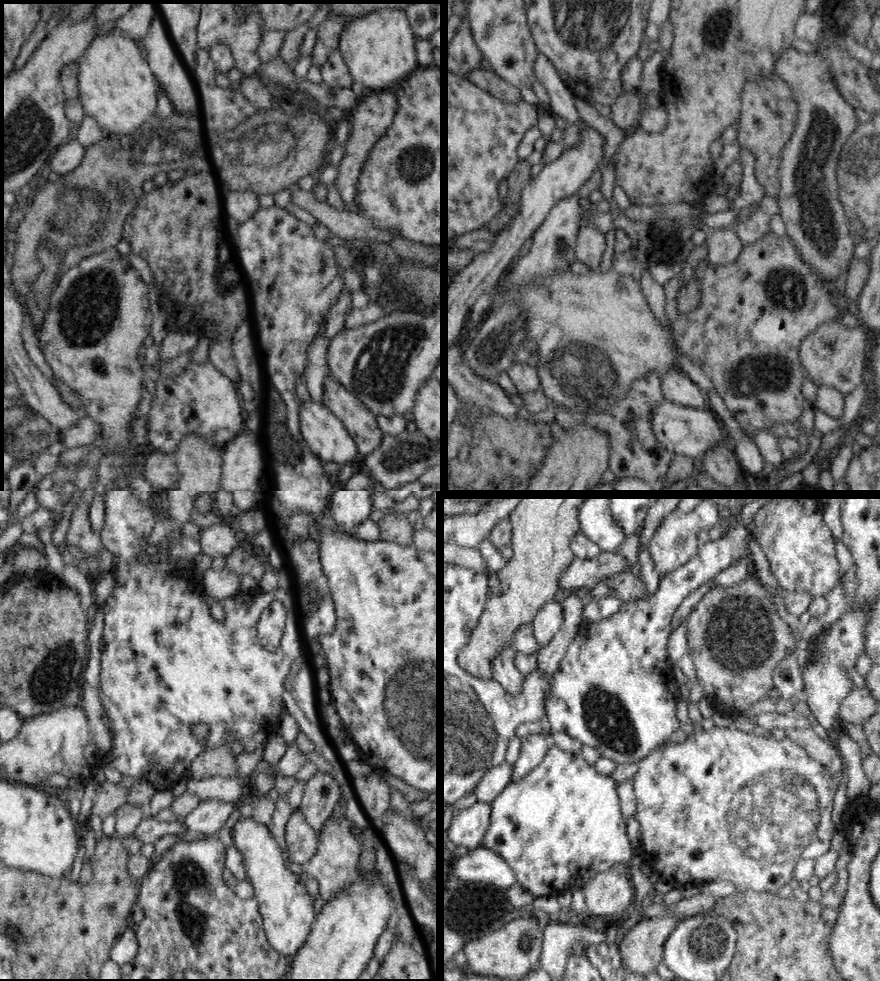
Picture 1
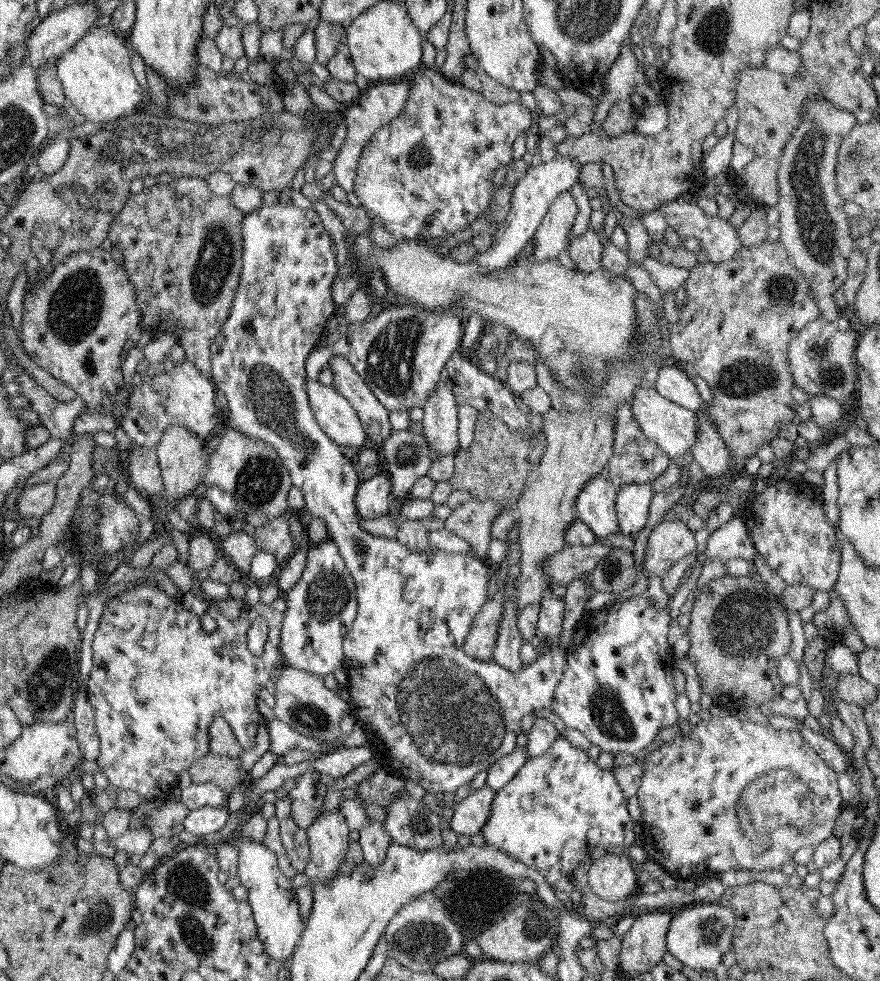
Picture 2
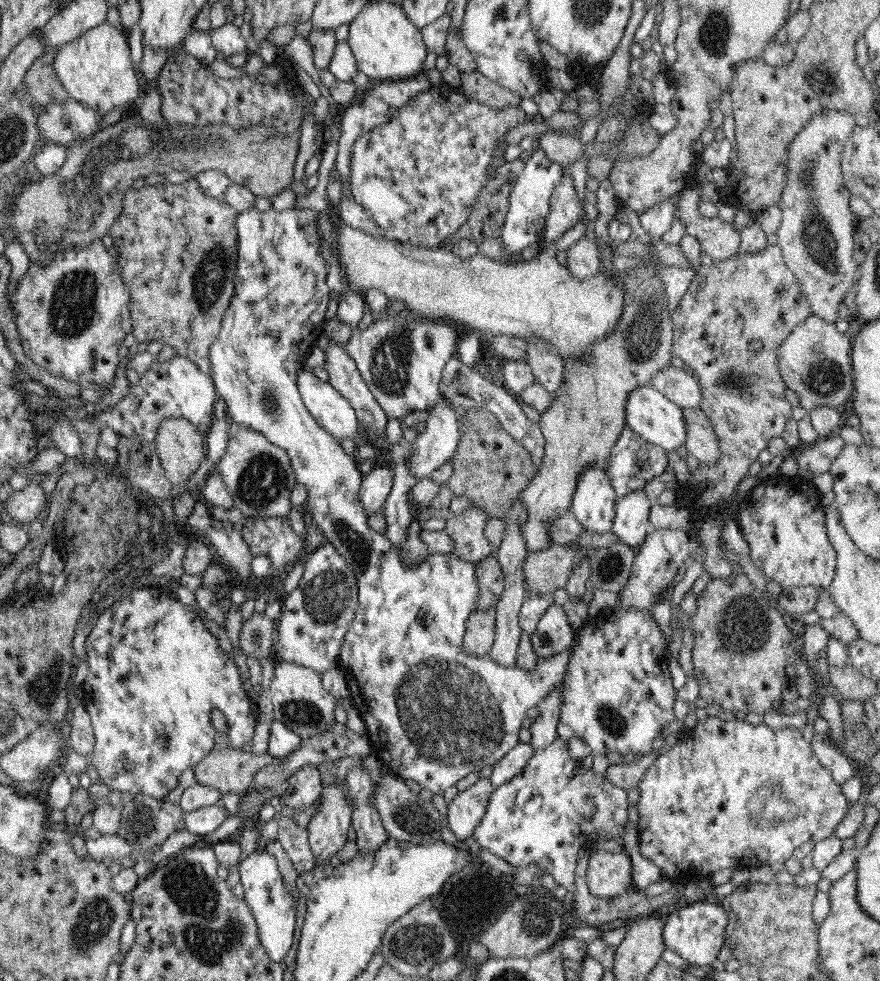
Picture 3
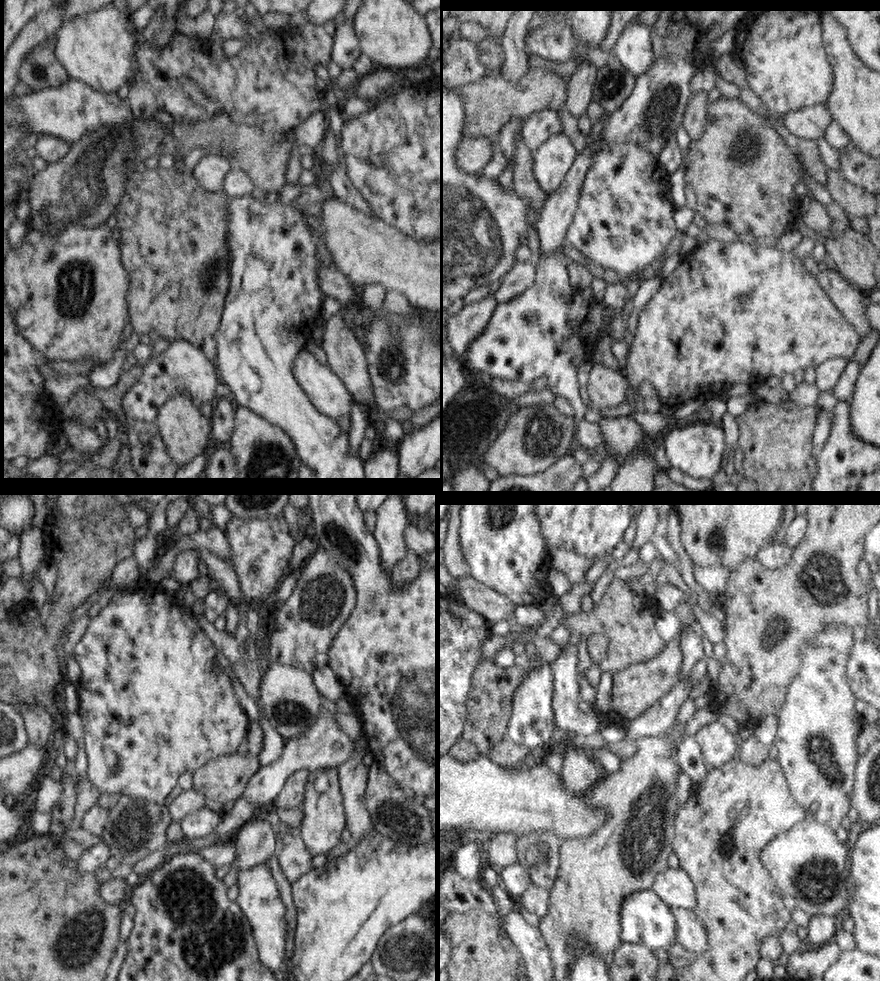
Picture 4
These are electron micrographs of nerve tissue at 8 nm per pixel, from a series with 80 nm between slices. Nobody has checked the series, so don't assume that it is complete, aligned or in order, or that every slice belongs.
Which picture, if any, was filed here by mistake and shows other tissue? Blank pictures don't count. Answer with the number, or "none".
none

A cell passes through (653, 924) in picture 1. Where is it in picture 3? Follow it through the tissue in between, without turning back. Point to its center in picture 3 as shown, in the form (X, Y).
(639, 952)

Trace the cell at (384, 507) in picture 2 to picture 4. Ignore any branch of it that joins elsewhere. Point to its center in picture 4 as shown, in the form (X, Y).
(382, 470)

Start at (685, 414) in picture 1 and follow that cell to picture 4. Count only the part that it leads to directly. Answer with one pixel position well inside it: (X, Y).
(645, 920)

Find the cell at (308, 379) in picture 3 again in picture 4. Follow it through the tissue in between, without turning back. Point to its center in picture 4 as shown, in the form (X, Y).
(326, 389)

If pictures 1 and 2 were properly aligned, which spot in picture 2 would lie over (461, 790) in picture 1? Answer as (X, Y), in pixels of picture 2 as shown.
(469, 779)

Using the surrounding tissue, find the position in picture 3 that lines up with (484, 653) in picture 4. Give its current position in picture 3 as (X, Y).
(485, 148)

